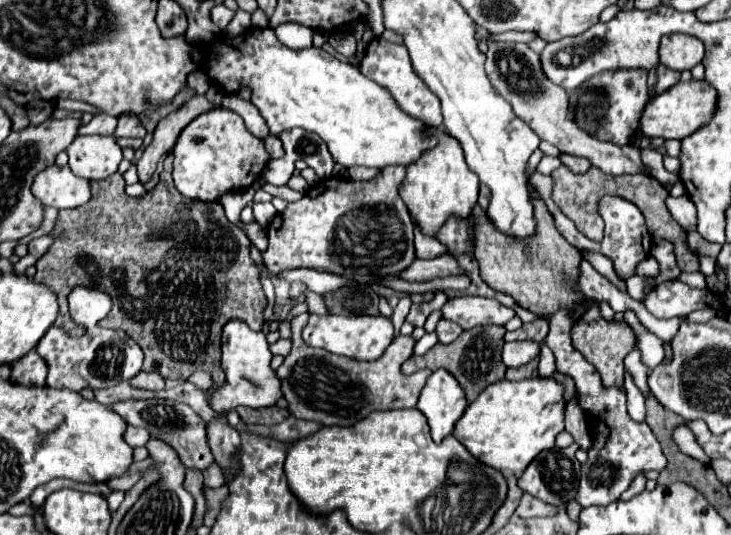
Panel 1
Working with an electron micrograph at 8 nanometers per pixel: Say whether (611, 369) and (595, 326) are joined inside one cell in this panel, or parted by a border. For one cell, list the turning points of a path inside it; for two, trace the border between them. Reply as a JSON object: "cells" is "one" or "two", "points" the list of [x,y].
{"cells":"one","points":[[605,370]]}

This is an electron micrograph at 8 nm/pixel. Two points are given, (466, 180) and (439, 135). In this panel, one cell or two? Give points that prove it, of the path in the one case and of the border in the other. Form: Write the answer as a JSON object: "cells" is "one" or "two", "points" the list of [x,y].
{"cells":"one","points":[[457,159]]}

